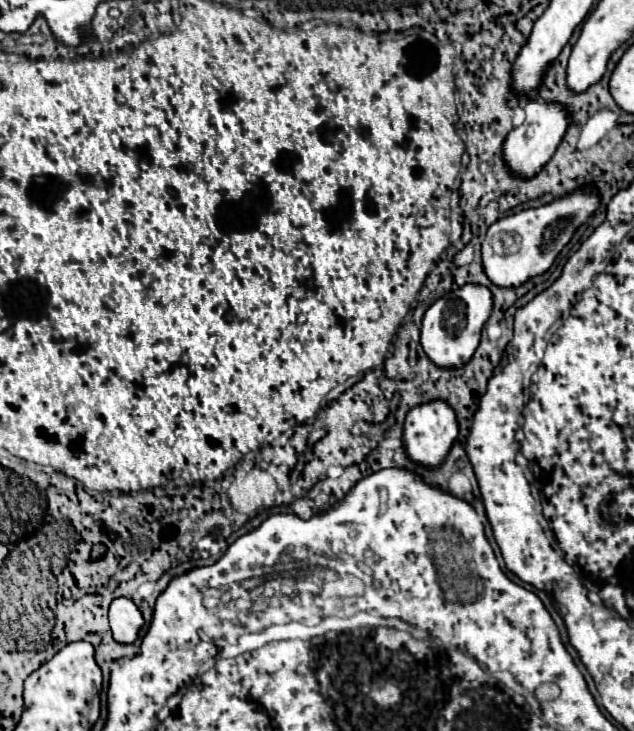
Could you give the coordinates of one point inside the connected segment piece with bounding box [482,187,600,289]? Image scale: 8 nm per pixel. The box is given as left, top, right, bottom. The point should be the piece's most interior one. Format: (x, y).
(517, 248)

